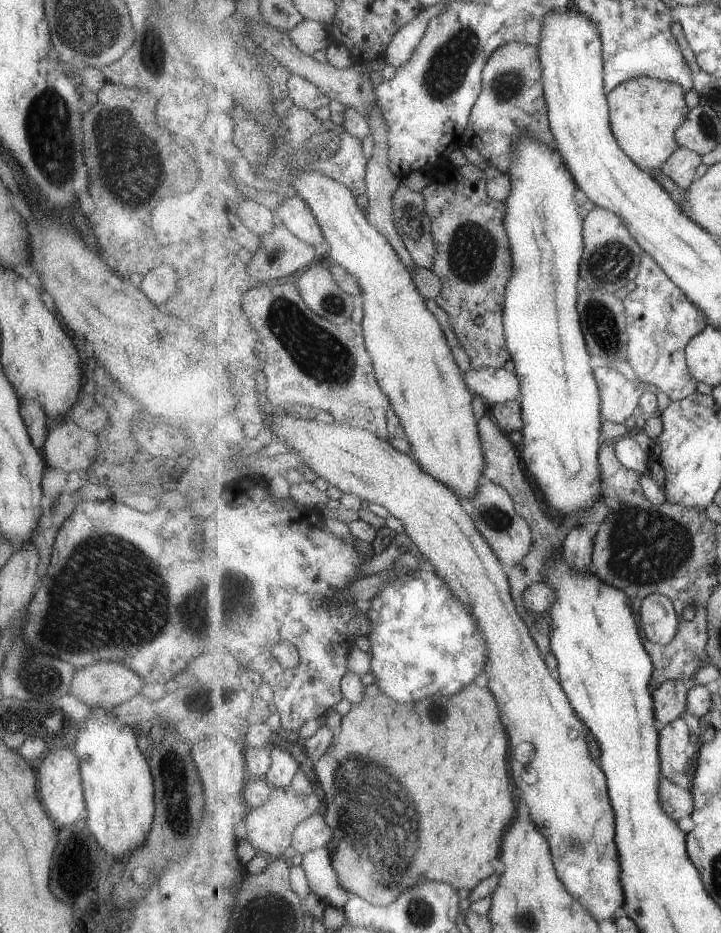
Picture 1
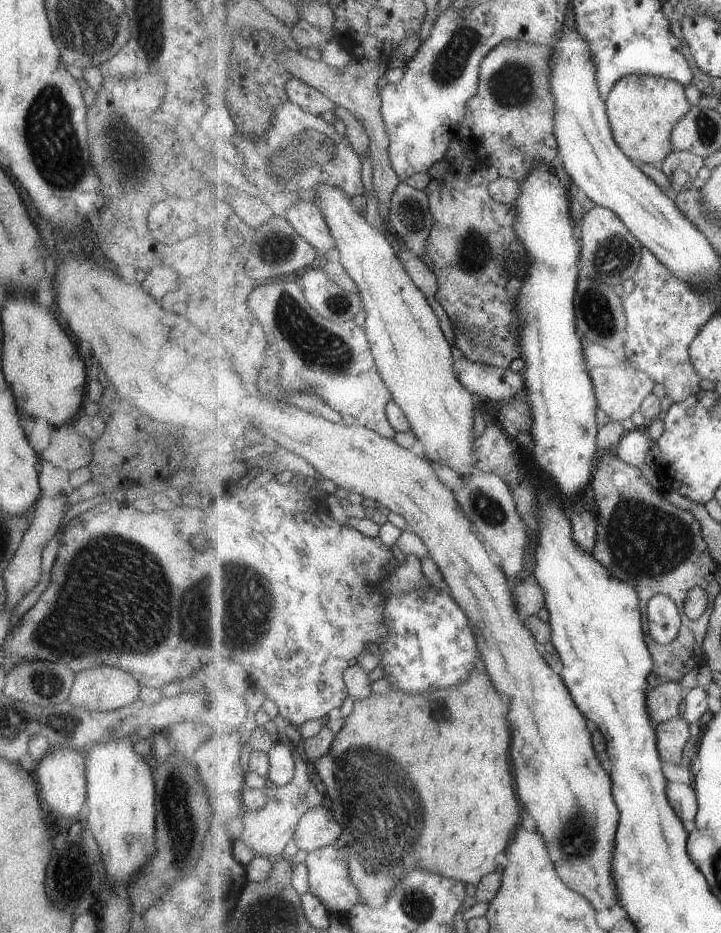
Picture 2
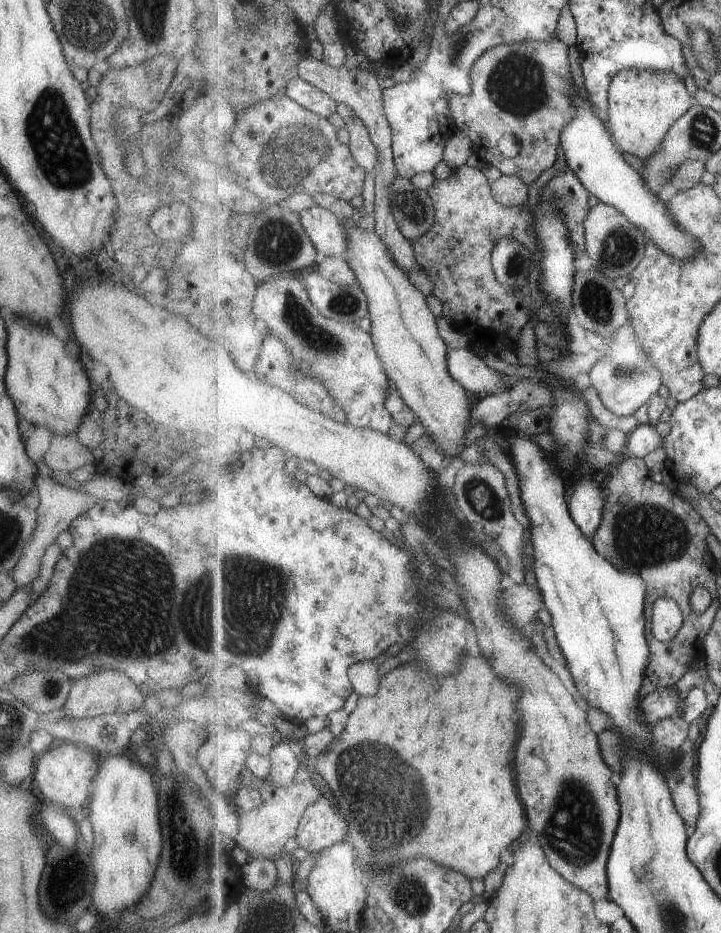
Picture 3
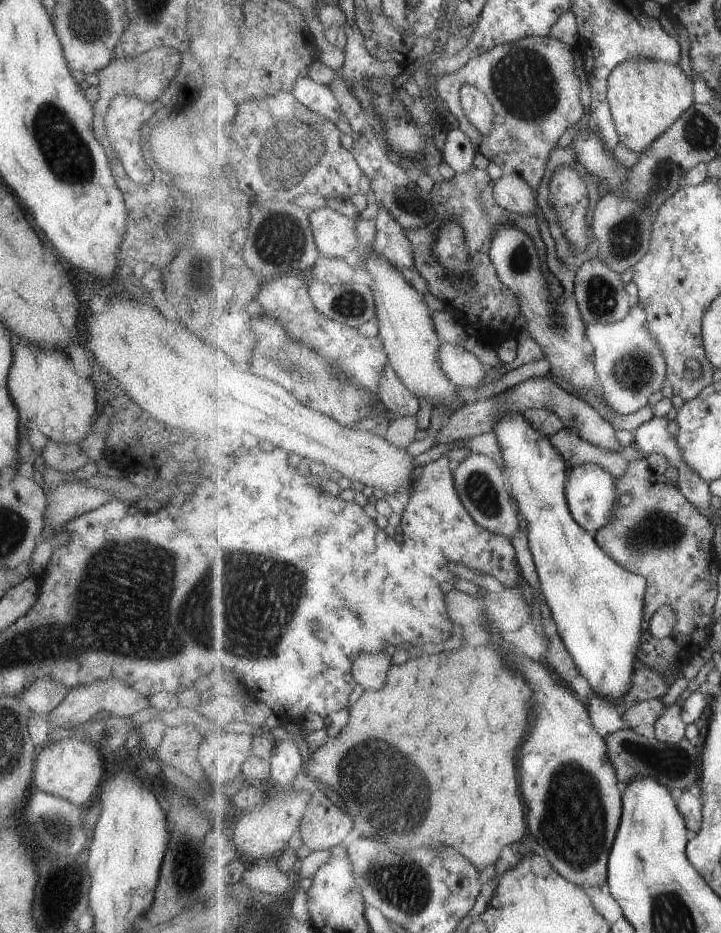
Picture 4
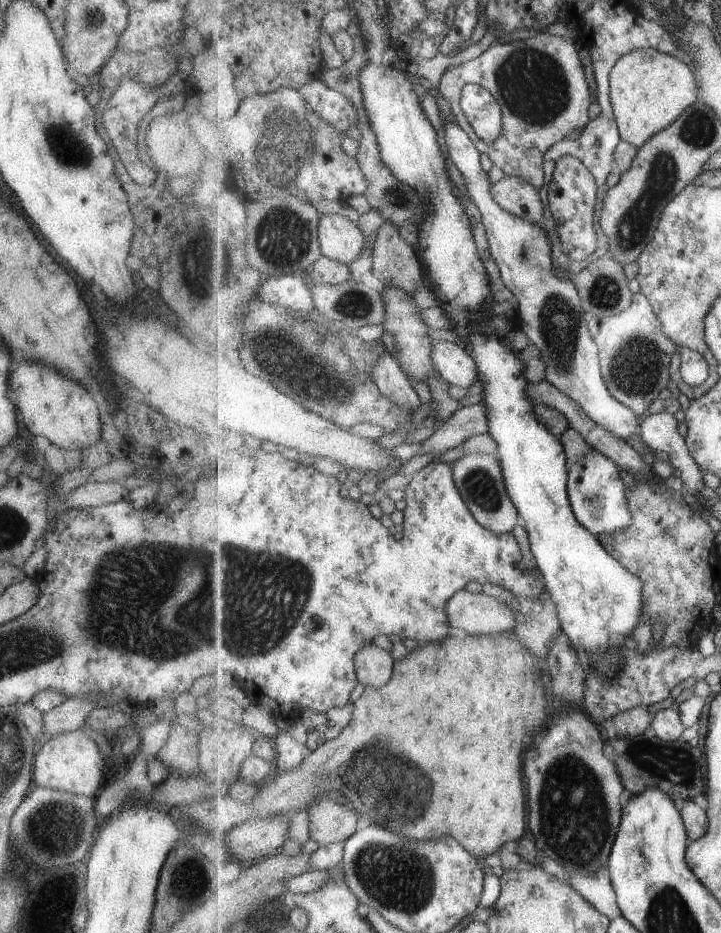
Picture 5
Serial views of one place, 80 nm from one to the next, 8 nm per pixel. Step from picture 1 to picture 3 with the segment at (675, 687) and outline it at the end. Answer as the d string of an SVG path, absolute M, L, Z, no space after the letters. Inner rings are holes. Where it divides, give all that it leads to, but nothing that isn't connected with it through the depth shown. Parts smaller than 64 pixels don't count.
M661 687L640 702L640 716L644 722L654 727L662 718L675 714L682 705L677 701L679 692L675 688Z

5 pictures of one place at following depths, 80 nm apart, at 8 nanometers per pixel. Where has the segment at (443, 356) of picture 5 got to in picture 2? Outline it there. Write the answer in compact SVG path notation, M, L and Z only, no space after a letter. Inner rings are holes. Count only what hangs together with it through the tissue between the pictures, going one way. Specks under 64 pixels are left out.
M453 349L455 372L459 380L472 394L477 394L489 402L503 402L515 399L524 392L525 384L521 372L473 362L461 352Z

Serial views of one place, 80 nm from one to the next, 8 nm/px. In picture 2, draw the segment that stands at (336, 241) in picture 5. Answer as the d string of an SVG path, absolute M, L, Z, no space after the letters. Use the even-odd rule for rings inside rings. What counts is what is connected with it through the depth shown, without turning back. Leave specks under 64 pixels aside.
M295 202L284 212L285 218L293 224L293 228L303 240L311 244L316 250L321 250L325 257L331 257L336 251L335 240L331 236L329 224L317 204L310 202Z

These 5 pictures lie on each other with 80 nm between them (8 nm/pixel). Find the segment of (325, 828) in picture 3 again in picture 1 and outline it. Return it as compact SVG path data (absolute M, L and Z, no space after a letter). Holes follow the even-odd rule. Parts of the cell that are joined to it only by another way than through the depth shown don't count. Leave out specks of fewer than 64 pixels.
M316 811L313 816L309 816L297 826L292 847L295 853L305 856L313 850L328 847L333 836L335 836L335 830L329 828L325 816Z

